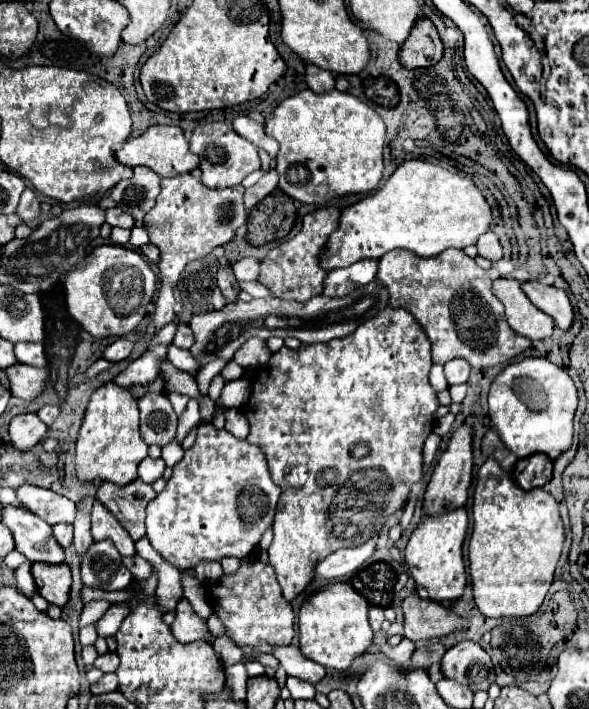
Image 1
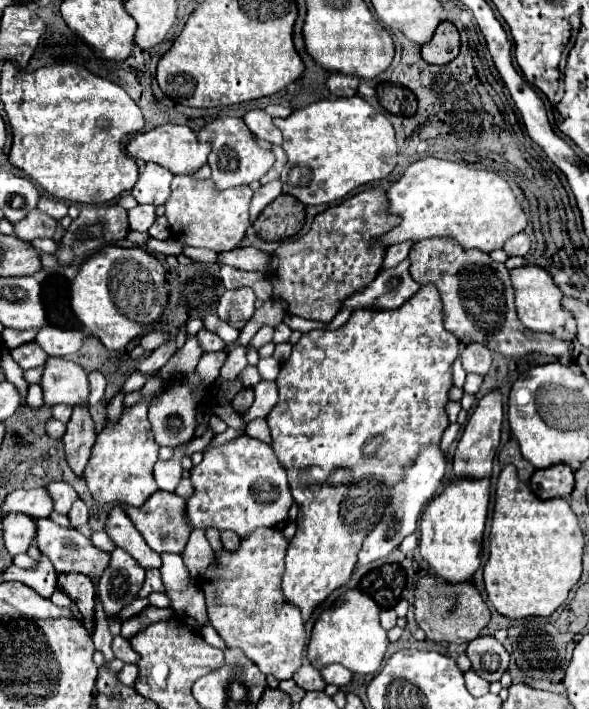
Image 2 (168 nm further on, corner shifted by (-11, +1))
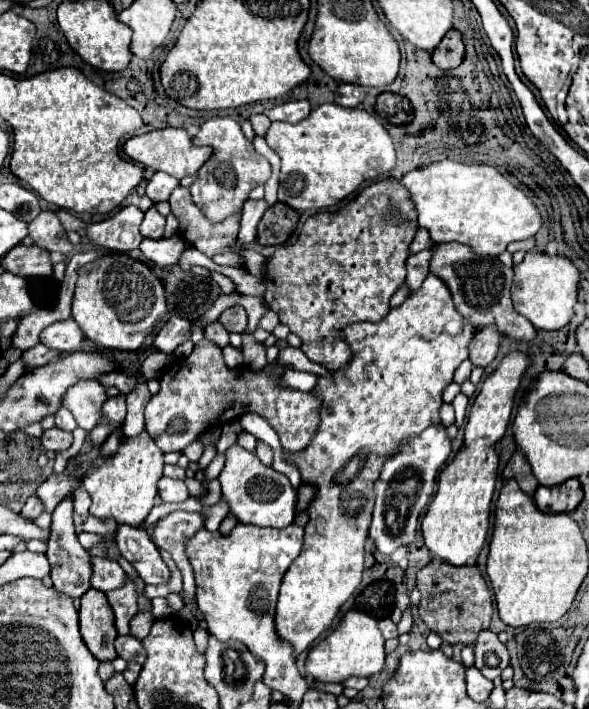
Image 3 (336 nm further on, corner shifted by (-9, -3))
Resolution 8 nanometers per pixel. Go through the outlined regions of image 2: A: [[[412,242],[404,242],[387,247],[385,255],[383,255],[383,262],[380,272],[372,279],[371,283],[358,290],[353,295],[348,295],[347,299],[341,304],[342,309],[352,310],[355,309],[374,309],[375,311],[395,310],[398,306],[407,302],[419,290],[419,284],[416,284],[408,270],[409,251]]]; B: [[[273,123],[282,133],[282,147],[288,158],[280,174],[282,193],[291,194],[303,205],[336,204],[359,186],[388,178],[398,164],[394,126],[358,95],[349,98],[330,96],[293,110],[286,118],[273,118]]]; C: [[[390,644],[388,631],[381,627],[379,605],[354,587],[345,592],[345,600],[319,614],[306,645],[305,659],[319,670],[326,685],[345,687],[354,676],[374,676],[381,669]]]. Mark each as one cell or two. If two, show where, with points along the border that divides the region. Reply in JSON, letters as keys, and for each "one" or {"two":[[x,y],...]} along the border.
{"A":{"two":[[407,259],[403,259],[393,267],[380,270]]},"B":"one","C":{"two":[[317,668],[334,663],[343,665],[355,675]]}}

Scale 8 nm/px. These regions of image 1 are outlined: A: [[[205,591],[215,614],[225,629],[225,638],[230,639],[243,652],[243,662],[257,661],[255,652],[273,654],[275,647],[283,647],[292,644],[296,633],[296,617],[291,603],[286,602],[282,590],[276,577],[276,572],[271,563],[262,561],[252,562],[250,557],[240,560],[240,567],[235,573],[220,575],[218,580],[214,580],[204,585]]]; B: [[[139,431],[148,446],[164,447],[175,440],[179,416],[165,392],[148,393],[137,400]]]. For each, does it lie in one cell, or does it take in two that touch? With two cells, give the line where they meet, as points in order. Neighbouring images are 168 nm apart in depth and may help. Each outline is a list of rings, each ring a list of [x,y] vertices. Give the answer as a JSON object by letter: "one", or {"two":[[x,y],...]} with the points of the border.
{"A":"one","B":"one"}

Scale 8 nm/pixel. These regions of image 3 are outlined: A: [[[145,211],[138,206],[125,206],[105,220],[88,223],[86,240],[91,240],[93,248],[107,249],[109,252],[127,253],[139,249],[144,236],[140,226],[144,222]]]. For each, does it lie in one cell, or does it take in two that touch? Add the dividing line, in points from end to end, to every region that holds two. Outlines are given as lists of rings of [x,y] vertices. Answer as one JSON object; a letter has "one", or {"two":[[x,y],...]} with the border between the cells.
{"A":"one"}

